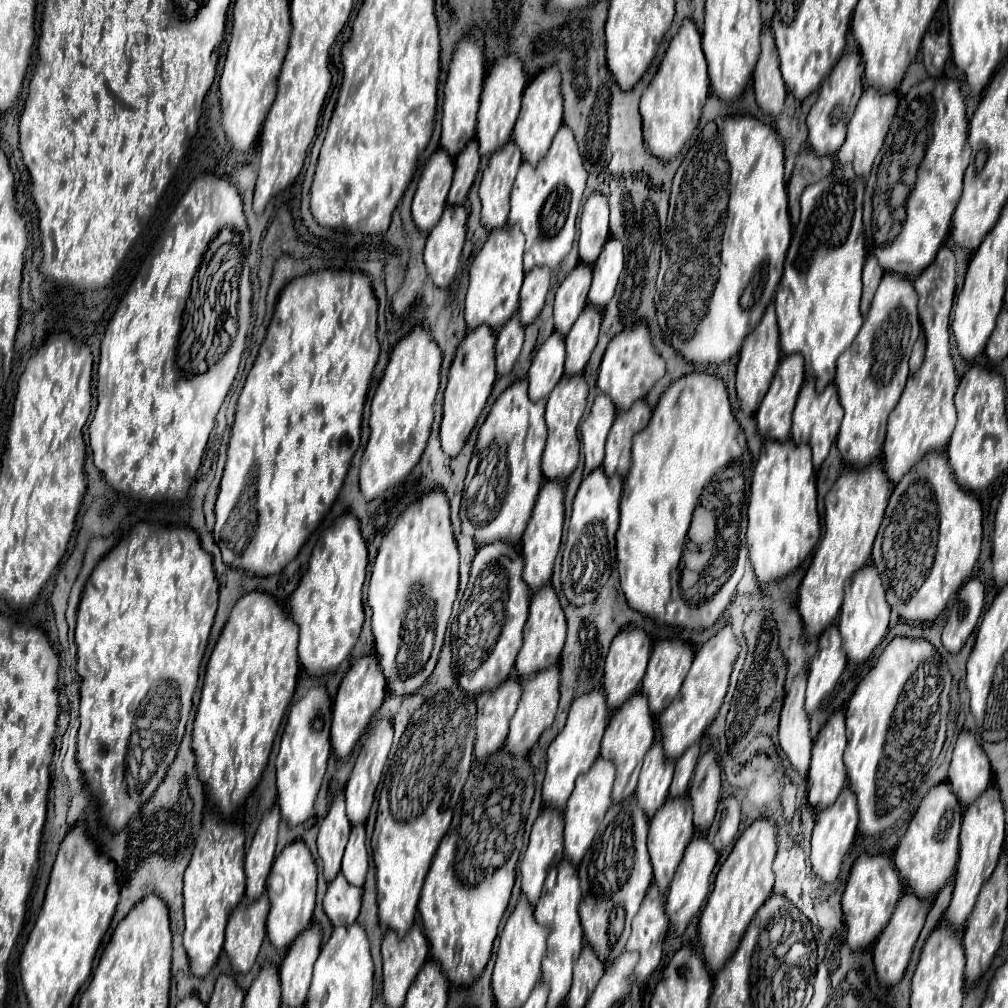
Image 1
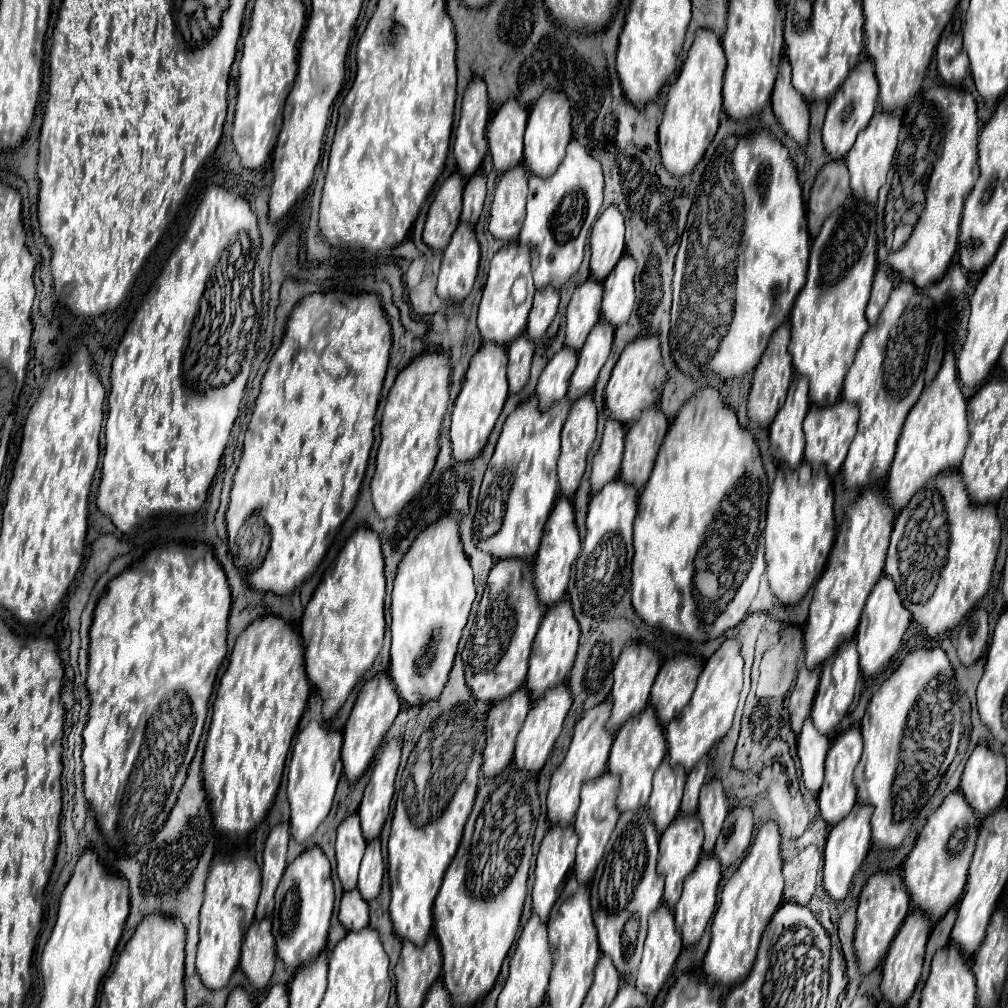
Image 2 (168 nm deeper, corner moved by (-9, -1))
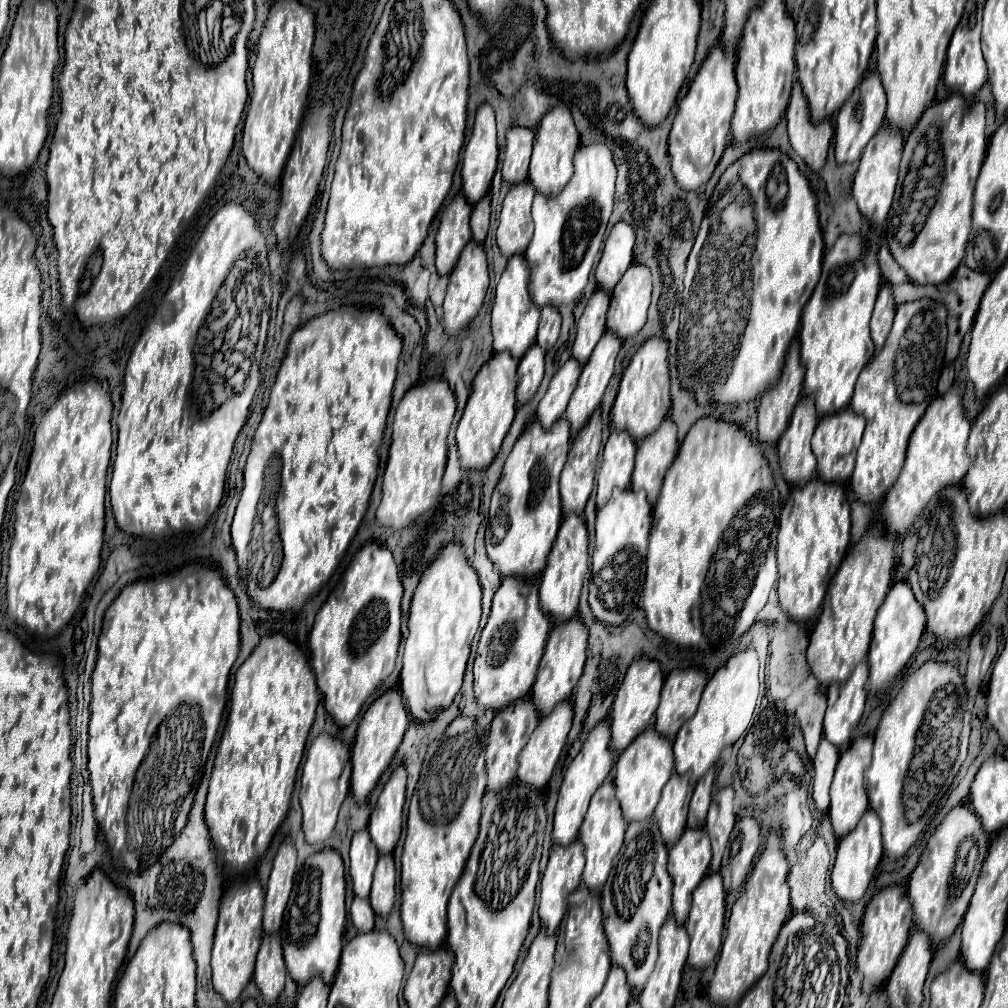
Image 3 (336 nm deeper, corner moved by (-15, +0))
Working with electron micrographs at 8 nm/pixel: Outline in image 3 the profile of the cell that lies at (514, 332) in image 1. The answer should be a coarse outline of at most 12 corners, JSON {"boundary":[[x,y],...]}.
{"boundary":[[536,344],[518,364],[518,404],[544,378],[544,350]]}

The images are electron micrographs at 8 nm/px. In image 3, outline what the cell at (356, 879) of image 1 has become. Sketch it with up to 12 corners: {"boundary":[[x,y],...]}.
{"boundary":[[392,854],[380,856],[370,892],[378,916],[390,916],[396,896]]}

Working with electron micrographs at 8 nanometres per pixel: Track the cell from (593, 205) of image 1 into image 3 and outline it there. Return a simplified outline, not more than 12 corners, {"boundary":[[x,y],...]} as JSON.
{"boundary":[[618,222],[596,268],[608,294],[632,264],[632,226]]}

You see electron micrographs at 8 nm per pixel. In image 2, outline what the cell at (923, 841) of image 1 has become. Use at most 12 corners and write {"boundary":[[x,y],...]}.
{"boundary":[[960,791],[928,817],[904,861],[932,921],[958,903],[978,825]]}

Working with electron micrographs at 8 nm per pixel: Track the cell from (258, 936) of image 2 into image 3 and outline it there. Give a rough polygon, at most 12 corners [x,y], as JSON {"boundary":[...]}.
{"boundary":[[278,934],[264,936],[254,980],[276,1004],[286,982]]}

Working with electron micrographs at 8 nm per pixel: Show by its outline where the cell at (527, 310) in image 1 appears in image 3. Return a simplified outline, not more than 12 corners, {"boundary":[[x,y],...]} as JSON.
{"boundary":[[544,306],[538,344],[550,350],[560,336],[558,308]]}

